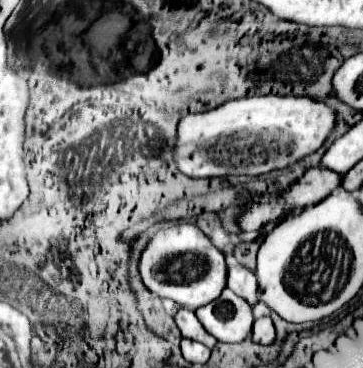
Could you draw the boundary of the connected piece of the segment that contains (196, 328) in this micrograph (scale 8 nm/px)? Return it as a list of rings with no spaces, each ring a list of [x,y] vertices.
[[[181,308],[179,312],[177,312],[177,316],[175,316],[175,322],[177,322],[177,326],[179,326],[179,330],[181,330],[181,334],[183,334],[183,338],[189,338],[189,340],[197,340],[197,342],[201,342],[201,344],[205,344],[207,348],[215,348],[215,344],[217,344],[217,340],[201,326],[201,322],[197,320],[197,316],[193,314],[193,312],[189,312],[189,310],[185,310],[185,308]]]

